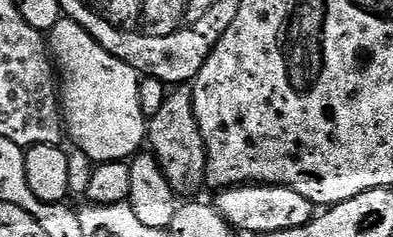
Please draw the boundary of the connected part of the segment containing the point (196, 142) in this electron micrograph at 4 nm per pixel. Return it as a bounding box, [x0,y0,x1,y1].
[146,86,208,199]

